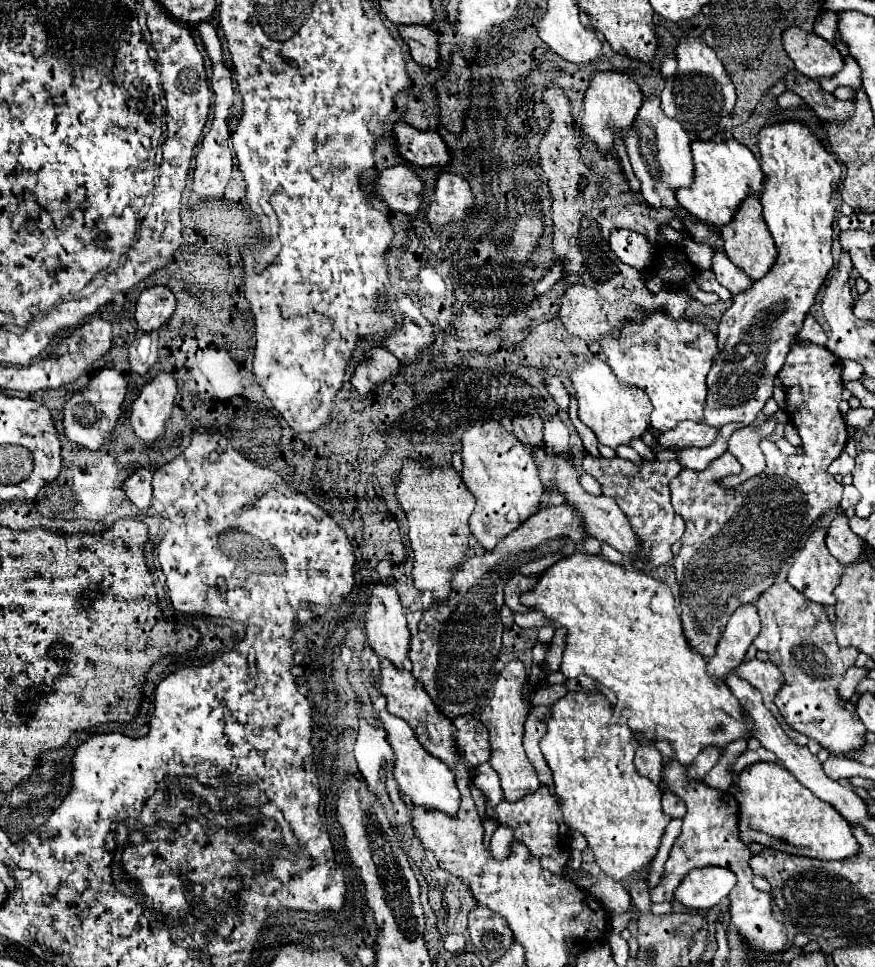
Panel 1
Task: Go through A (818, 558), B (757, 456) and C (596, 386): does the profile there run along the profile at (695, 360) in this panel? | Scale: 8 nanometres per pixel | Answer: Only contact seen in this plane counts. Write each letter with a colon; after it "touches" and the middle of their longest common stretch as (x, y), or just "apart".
A: apart
B: apart
C: touches (636, 387)

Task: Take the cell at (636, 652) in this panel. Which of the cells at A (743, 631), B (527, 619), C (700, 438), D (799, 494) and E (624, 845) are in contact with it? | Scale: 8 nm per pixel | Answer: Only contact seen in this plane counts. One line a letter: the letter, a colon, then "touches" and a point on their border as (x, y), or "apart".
A: touches (712, 676)
B: touches (539, 614)
C: touches (637, 569)
D: touches (686, 636)
E: touches (632, 730)

